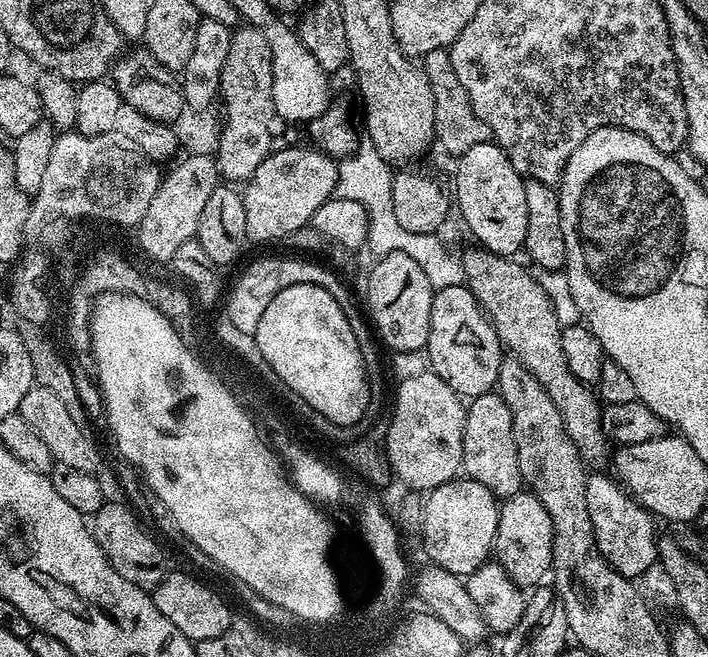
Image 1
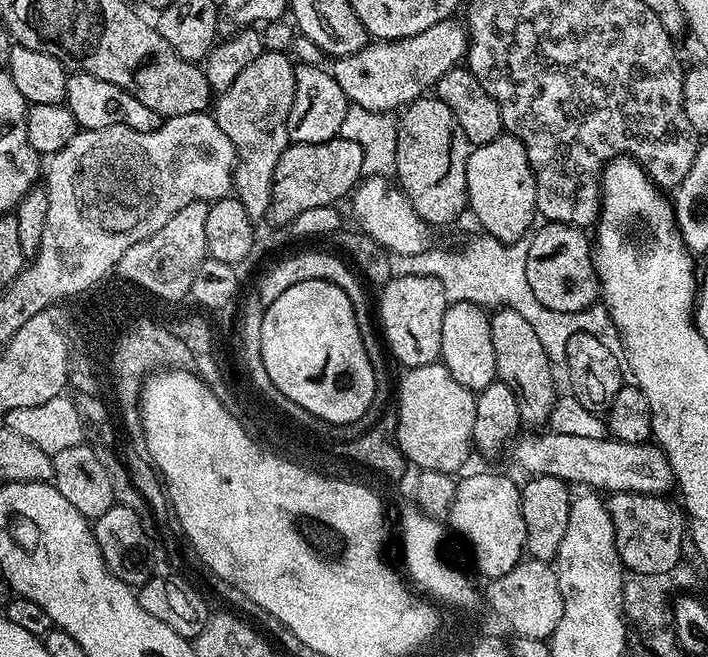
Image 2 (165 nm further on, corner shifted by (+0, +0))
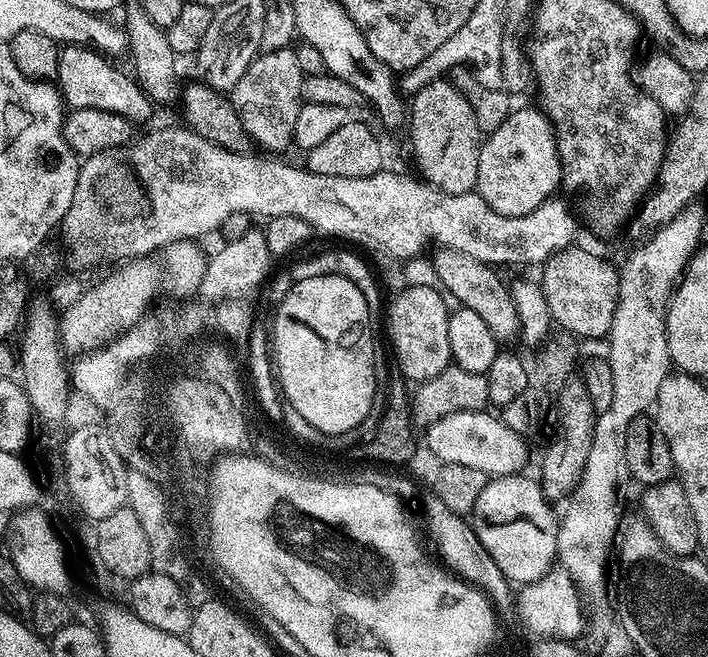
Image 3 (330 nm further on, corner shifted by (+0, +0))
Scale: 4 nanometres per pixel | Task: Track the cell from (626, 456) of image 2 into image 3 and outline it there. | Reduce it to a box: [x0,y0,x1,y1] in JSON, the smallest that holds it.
[426,411,528,476]

